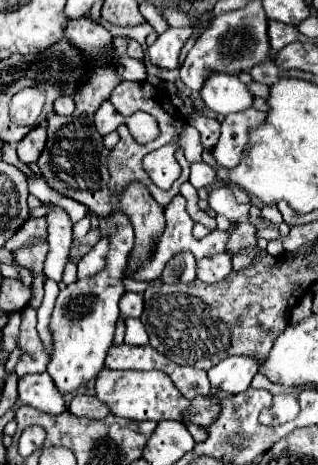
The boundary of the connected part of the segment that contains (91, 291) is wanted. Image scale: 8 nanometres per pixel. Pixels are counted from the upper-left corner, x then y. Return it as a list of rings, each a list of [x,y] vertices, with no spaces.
[[[112,213],[112,221],[118,225],[118,233],[110,241],[106,269],[60,289],[50,315],[48,327],[52,331],[52,353],[46,371],[62,395],[74,393],[94,379],[104,367],[106,353],[114,343],[114,323],[120,315],[118,299],[126,291],[122,285],[122,267],[126,267],[126,255],[130,253],[130,247],[134,247],[134,229],[124,213]]]

